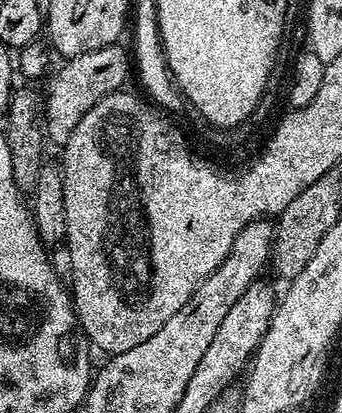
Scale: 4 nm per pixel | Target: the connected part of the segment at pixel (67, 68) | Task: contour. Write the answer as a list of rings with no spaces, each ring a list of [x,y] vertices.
[[[110,44],[101,50],[89,50],[89,54],[72,56],[67,64],[51,80],[51,85],[45,92],[45,136],[56,146],[67,143],[69,134],[73,134],[73,126],[101,102],[111,92],[120,91],[127,80],[127,60],[129,64],[129,52],[119,44]]]

